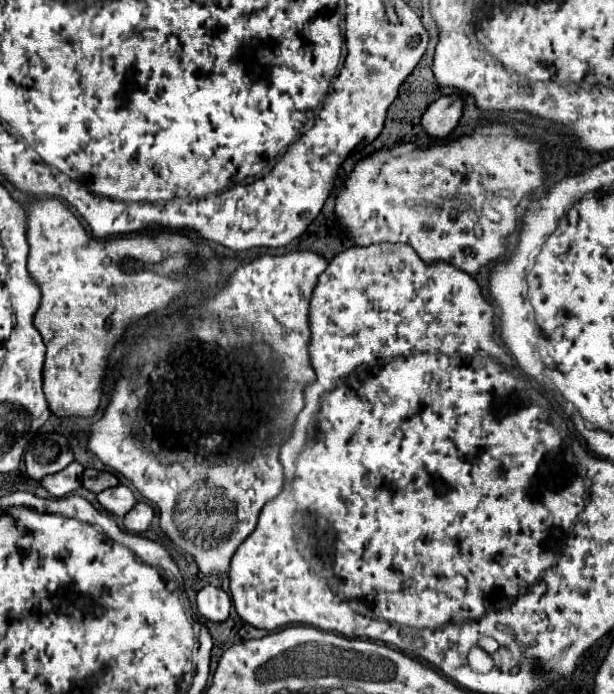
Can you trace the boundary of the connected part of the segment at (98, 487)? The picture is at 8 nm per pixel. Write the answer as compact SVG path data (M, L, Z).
M86 468L84 470L84 476L82 476L82 484L84 488L88 488L90 492L102 492L102 490L108 490L108 488L114 488L118 486L118 478L110 472L100 472L100 470L94 470L94 468Z

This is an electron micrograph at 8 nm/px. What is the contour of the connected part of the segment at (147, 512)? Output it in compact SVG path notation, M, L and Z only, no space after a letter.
M138 502L138 504L132 508L132 514L128 512L128 514L124 516L124 526L126 526L128 530L132 530L132 532L144 532L144 530L150 526L152 518L154 518L154 510L152 510L148 504Z

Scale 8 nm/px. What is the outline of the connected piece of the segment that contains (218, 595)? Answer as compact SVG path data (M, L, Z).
M204 586L198 596L196 596L196 604L198 604L198 612L206 618L206 620L214 620L214 622L222 622L228 618L230 612L230 596L218 588L218 586Z

